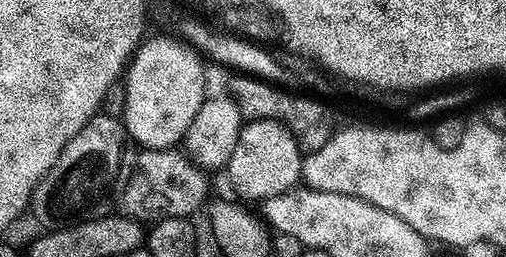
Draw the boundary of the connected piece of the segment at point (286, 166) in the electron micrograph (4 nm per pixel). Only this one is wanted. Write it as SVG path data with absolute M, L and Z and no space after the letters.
M256 118L243 125L236 148L232 148L230 163L224 167L224 174L230 177L230 186L239 194L235 194L239 199L261 204L267 198L286 194L299 185L303 157L294 133L284 123Z

